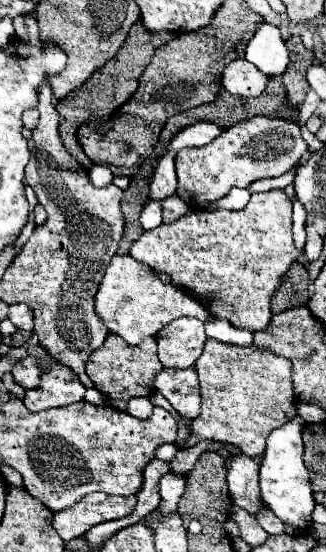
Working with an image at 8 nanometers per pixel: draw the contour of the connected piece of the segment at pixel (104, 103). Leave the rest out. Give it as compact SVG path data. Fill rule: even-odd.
M136 21L124 41L124 45L120 47L120 51L116 53L116 57L112 57L98 73L94 73L80 89L74 89L74 93L70 93L64 101L60 101L56 105L56 111L60 113L60 137L64 141L64 147L68 149L68 153L86 169L92 167L92 161L86 157L86 153L82 151L78 139L76 139L76 131L78 127L86 121L86 117L92 117L92 115L102 115L100 111L102 109L108 109L108 117L118 111L130 97L132 93L138 89L138 83L140 83L140 75L142 71L148 67L148 63L152 61L154 57L154 51L168 43L170 39L174 39L178 35L174 33L168 33L168 31L160 31L160 33L148 33L142 25L142 21Z

